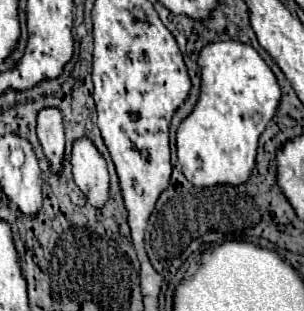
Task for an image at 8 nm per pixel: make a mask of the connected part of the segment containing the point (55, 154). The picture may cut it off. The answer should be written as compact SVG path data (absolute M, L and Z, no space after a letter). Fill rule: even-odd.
M49 106L49 108L39 110L37 136L51 164L51 170L57 172L61 168L63 150L65 150L65 124L63 124L63 114L59 108Z

